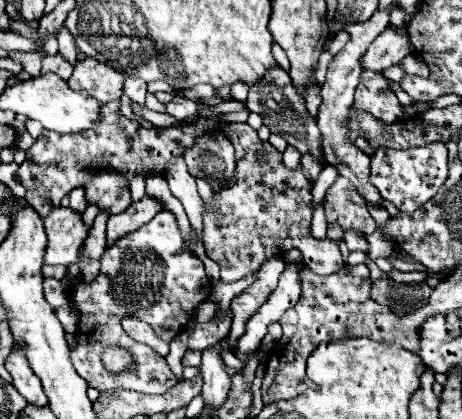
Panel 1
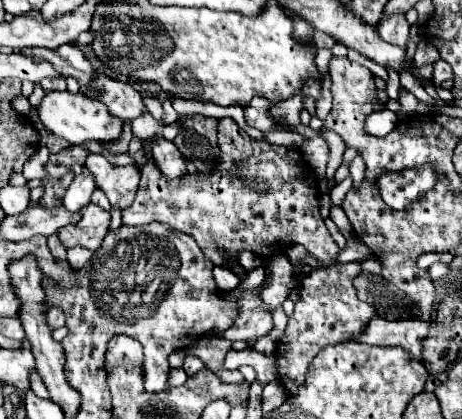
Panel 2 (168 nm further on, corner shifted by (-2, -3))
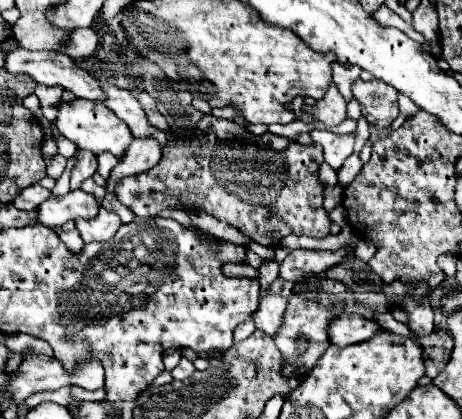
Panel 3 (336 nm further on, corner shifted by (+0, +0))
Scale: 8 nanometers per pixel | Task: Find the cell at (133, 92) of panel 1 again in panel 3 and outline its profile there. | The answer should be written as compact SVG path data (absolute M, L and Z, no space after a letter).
M103 152L103 154L97 156L97 160L99 160L99 168L97 168L97 172L107 180L107 178L109 178L109 172L117 166L119 158L115 158L115 156L109 154L109 152Z

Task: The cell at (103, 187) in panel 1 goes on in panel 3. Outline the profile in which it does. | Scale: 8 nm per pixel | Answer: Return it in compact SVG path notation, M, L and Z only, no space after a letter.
M133 140L127 154L121 158L121 162L111 170L111 176L107 180L107 192L115 194L117 184L127 176L137 176L141 172L147 172L161 160L161 148L153 144L153 140Z

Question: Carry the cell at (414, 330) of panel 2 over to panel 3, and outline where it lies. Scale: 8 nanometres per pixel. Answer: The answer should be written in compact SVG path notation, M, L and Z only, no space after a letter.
M345 314L341 320L333 322L333 328L329 328L329 340L337 346L349 346L357 342L365 342L371 336L387 332L377 320L363 318L361 314Z

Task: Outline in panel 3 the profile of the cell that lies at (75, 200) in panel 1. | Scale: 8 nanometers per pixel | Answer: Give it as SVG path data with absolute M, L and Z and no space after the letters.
M79 150L79 160L73 168L73 174L71 174L71 190L79 190L81 188L81 182L91 178L93 172L97 170L97 158L91 154L91 152L83 152Z

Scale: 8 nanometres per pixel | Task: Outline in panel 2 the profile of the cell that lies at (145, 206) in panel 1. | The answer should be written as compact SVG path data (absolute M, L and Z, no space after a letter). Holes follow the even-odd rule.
M229 117L219 119L217 141L221 149L219 167L211 173L197 171L195 175L165 179L153 163L143 165L135 203L123 209L123 223L165 223L195 237L207 259L223 267L229 267L229 263L225 263L219 249L225 249L231 259L237 259L243 249L253 251L257 257L269 257L293 243L303 245L319 261L331 263L337 257L339 247L319 213L317 175L305 163L303 153L295 147L249 139L249 135ZM233 163L237 165L237 175L229 173Z

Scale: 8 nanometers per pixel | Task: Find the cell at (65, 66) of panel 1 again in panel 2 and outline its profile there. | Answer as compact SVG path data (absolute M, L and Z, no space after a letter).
M57 77L57 79L43 79L39 85L43 87L43 91L45 91L45 93L67 89L67 85L65 85L65 79L63 79L63 77Z

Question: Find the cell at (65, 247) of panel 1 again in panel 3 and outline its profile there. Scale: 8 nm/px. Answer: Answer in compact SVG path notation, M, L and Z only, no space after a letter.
M103 206L99 208L99 214L91 220L77 220L75 228L79 230L83 242L107 242L115 236L119 230L121 220L115 212L105 210Z

